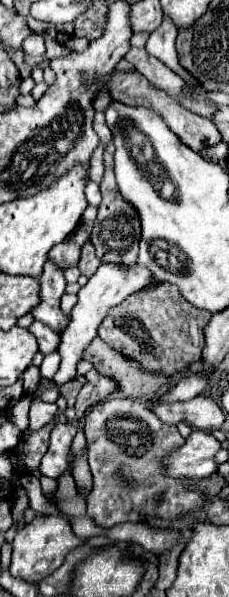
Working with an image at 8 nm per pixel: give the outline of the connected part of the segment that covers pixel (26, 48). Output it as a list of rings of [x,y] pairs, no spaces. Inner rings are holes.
[[[31,35],[29,39],[25,39],[25,41],[23,41],[23,47],[21,47],[21,51],[23,51],[25,55],[31,55],[31,57],[43,55],[43,51],[45,51],[43,39],[41,39],[39,35]]]

